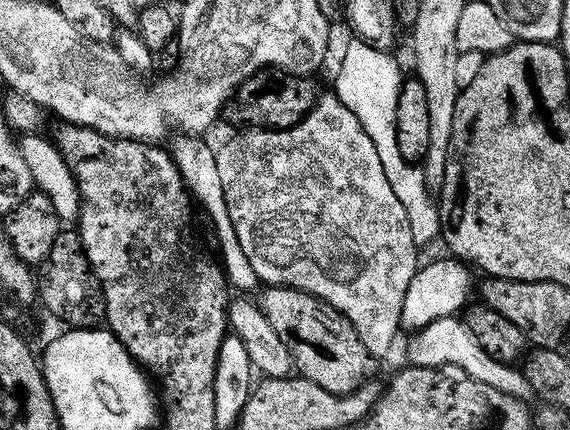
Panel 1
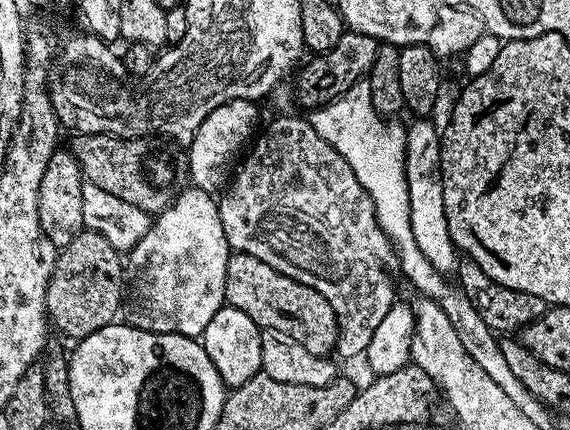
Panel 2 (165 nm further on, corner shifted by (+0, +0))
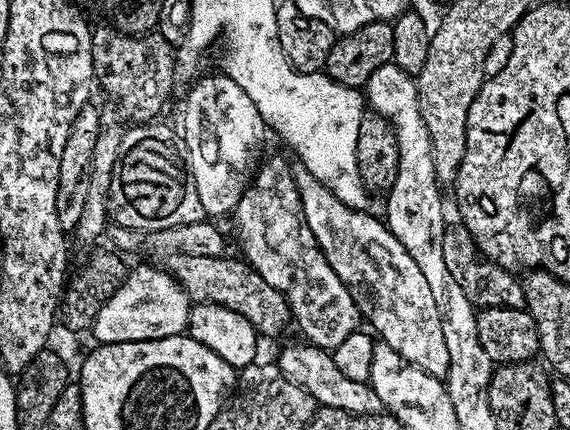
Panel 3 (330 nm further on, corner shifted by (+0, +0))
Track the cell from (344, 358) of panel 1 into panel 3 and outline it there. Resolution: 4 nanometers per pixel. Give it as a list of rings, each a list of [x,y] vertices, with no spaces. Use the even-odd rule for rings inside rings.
[[[170,253],[162,260],[165,272],[175,276],[189,301],[196,304],[221,304],[238,314],[242,314],[256,327],[261,337],[276,336],[290,324],[290,309],[270,282],[266,282],[251,265],[243,259],[226,260],[223,255],[216,257],[192,257],[190,254]]]

